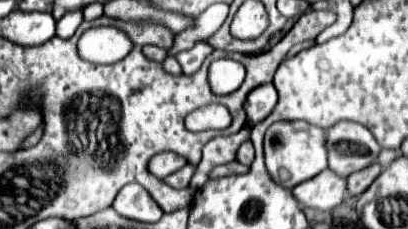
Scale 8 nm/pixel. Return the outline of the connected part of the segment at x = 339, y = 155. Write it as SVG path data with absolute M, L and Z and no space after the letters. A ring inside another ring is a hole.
M340 121L328 129L328 167L340 177L348 177L372 163L376 163L380 145L372 133L352 121Z

